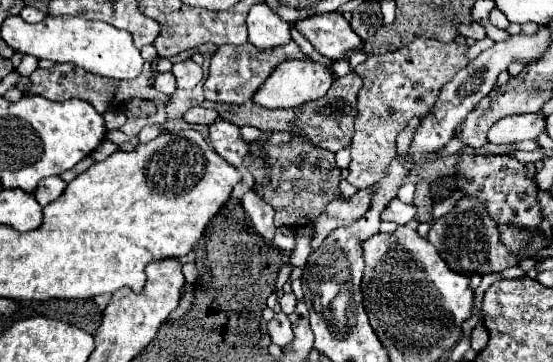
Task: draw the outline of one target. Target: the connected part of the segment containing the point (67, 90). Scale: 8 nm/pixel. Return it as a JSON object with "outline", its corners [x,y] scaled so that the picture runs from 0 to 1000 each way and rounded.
{"outline":[[[262,171],[259,177],[259,193],[248,215],[241,221],[204,221],[204,215],[186,215],[186,210],[175,210],[175,204],[165,204],[136,177],[96,177],[92,188],[78,193],[78,188],[67,188],[60,204],[56,204],[56,227],[60,238],[45,254],[45,260],[78,260],[81,271],[92,271],[92,276],[121,276],[121,271],[150,271],[157,282],[165,282],[183,315],[190,304],[197,304],[201,293],[215,293],[219,282],[233,276],[233,271],[262,271],[262,276],[277,276],[277,282],[302,282],[306,265],[295,265],[295,260],[284,260],[277,249],[277,238],[269,238],[269,210],[273,210],[273,171]]]}

